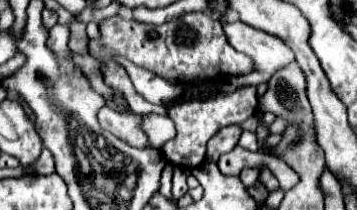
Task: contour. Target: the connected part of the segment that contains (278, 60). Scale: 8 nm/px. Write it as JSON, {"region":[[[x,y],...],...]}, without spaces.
{"region":[[[242,21],[223,24],[224,33],[228,37],[228,43],[248,57],[254,59],[254,65],[258,67],[258,75],[246,75],[238,79],[228,79],[224,83],[224,89],[230,91],[238,85],[260,85],[266,83],[282,65],[288,65],[294,61],[294,53],[282,45],[276,37],[270,37],[268,33],[262,33]]]}

